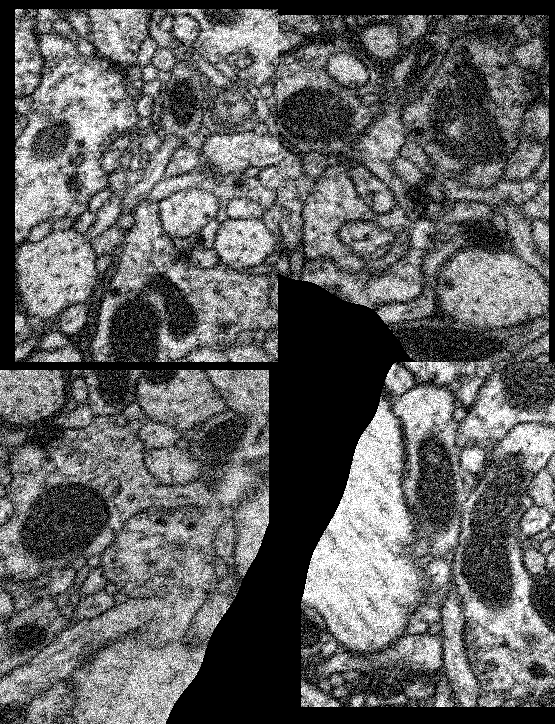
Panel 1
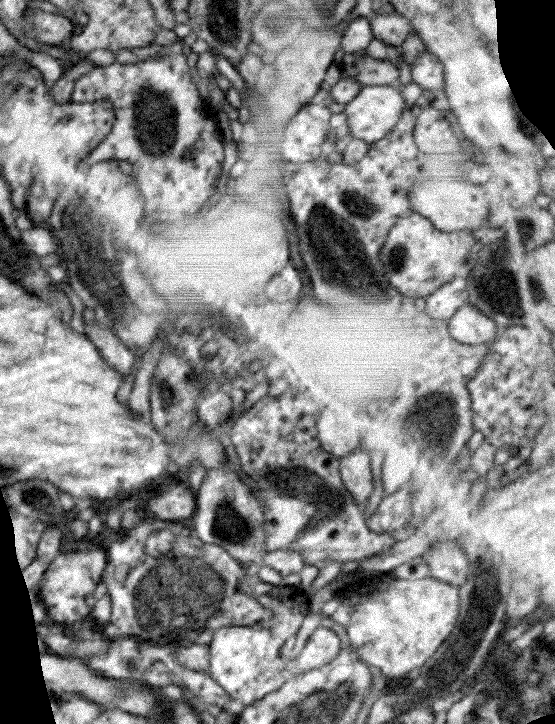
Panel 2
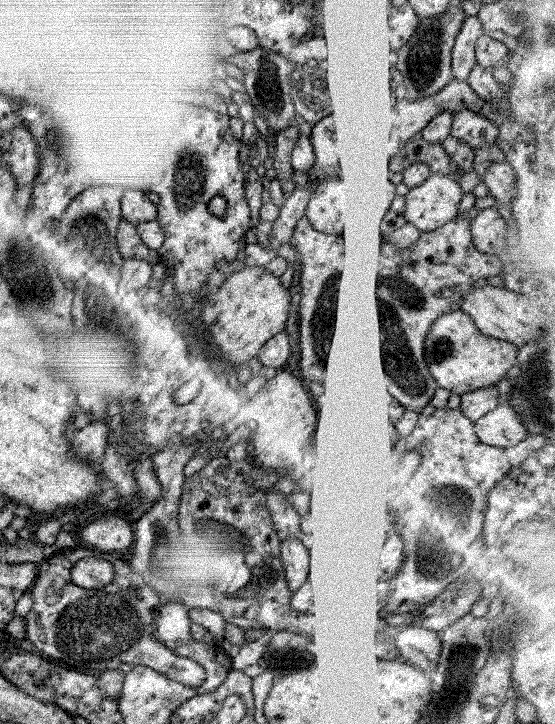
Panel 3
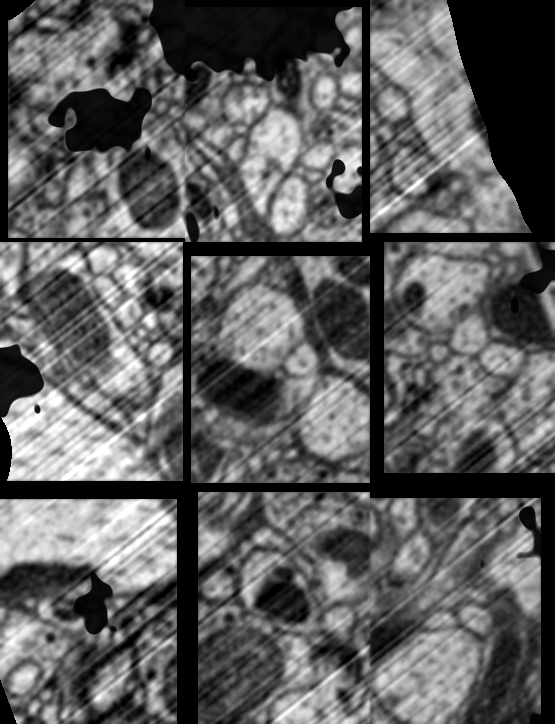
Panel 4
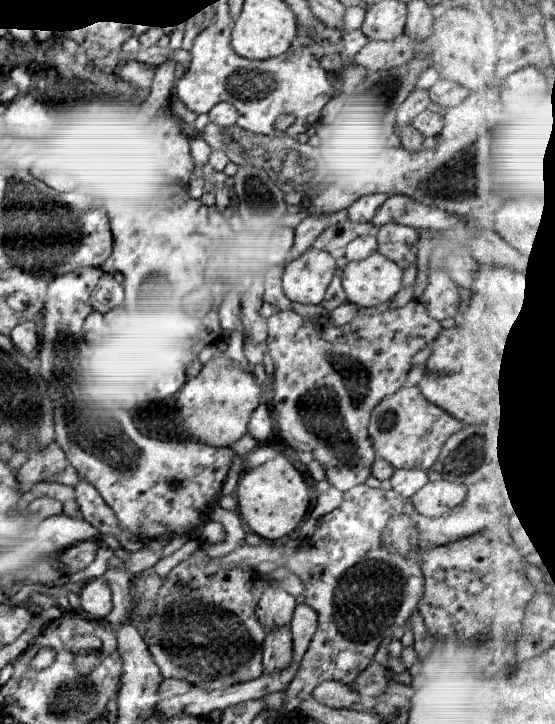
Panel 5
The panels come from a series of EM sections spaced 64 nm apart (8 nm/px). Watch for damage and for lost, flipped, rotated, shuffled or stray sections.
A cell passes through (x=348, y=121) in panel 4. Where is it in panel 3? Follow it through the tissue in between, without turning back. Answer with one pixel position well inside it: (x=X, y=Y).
(x=433, y=155)

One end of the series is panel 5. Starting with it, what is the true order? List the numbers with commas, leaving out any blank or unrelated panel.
5, 1, 3, 2, 4

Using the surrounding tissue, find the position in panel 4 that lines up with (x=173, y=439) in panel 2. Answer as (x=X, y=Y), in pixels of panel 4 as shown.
(x=204, y=517)

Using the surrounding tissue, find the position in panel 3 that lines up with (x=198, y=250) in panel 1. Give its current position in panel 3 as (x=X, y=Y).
(x=394, y=231)

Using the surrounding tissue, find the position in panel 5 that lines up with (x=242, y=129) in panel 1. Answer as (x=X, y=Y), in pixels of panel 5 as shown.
(x=319, y=180)

